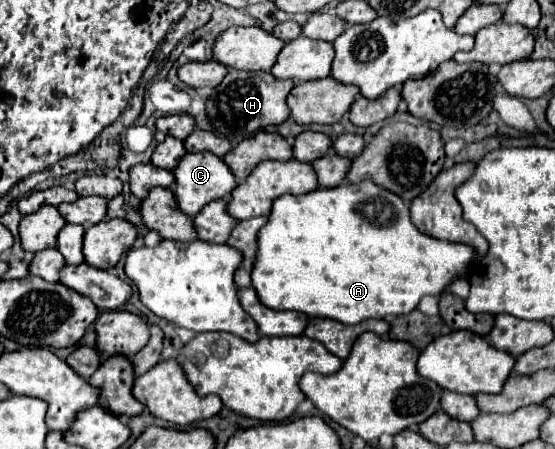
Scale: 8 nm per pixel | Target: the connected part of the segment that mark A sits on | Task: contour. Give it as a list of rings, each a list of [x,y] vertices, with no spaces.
[[[362,181],[362,183],[342,183],[338,187],[332,189],[316,189],[304,195],[282,195],[274,201],[272,205],[272,213],[268,217],[268,223],[260,229],[258,233],[258,257],[254,263],[254,275],[252,275],[252,285],[260,297],[260,301],[270,307],[270,309],[292,309],[292,311],[302,311],[306,315],[320,315],[320,317],[330,317],[336,319],[344,325],[356,325],[360,321],[366,319],[384,319],[386,315],[408,315],[412,313],[420,299],[426,295],[440,295],[452,281],[456,279],[466,279],[470,275],[470,269],[474,265],[474,257],[476,251],[470,245],[462,245],[462,243],[450,243],[450,241],[442,241],[442,239],[434,239],[422,231],[418,231],[418,227],[414,227],[412,219],[410,219],[410,209],[408,205],[402,201],[402,197],[376,187],[374,181]]]

